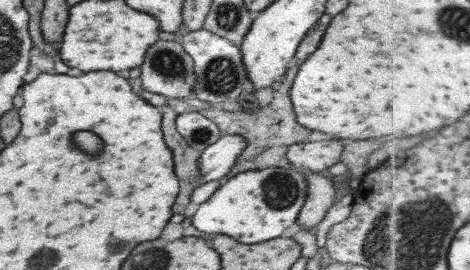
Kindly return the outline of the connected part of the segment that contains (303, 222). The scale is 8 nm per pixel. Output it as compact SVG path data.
M302 171L306 186L306 197L299 209L296 223L307 230L316 229L326 210L336 201L337 192L332 182L318 173Z

